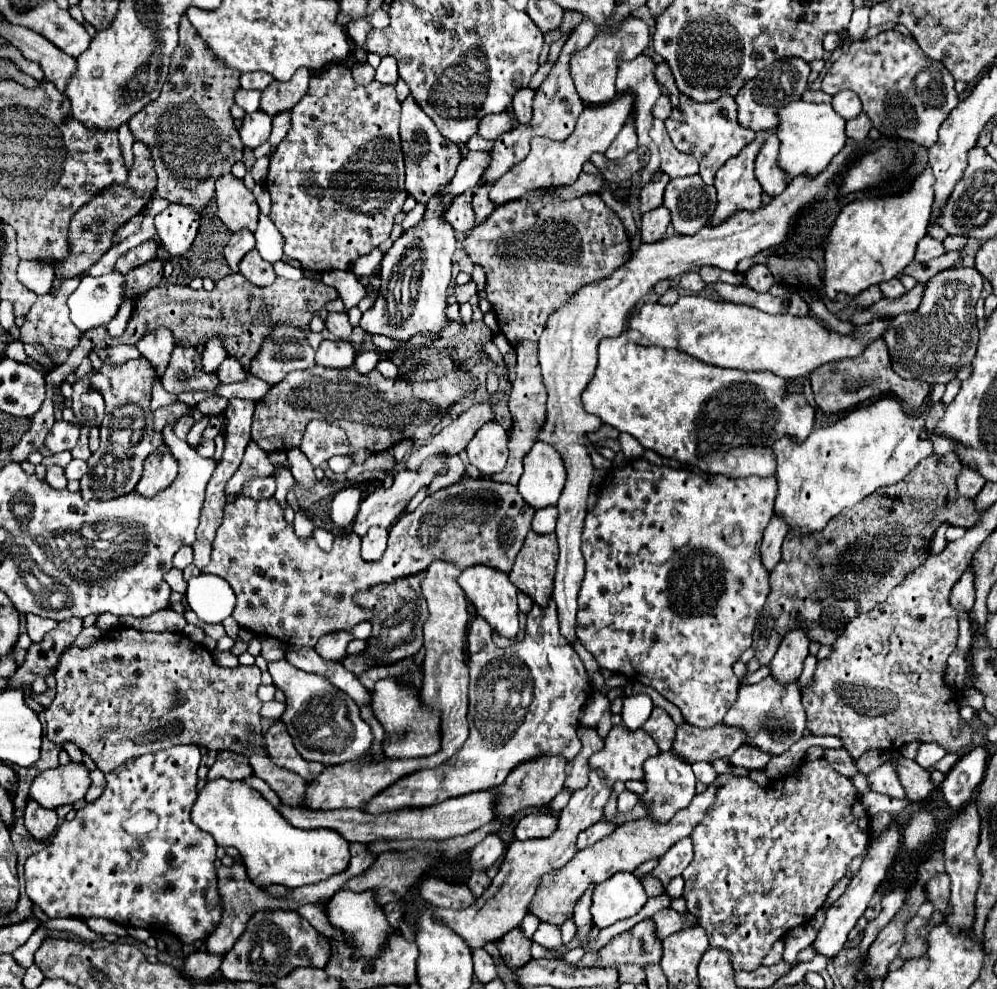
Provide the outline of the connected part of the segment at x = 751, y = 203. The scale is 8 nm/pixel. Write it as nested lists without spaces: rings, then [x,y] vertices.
[[[777,126],[775,130],[761,130],[753,142],[749,142],[741,154],[737,154],[735,158],[731,158],[731,162],[727,162],[727,166],[721,166],[717,170],[715,176],[715,188],[717,188],[717,208],[713,218],[709,220],[711,224],[719,224],[725,218],[729,218],[735,210],[757,210],[761,206],[761,192],[759,190],[759,180],[755,178],[755,158],[761,150],[761,144],[765,142],[765,138],[769,138],[771,134],[777,134]]]

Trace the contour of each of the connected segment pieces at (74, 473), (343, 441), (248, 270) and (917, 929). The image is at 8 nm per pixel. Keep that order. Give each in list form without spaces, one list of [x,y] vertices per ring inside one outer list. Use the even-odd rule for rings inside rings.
[[[71,460],[71,462],[65,466],[65,476],[67,476],[67,480],[81,480],[85,472],[87,472],[87,462],[83,462],[83,460]]]
[[[311,420],[305,428],[303,442],[299,446],[307,458],[311,458],[313,466],[325,464],[331,456],[349,456],[349,442],[345,432],[339,426]]]
[[[251,250],[243,256],[243,262],[239,262],[239,272],[255,286],[269,286],[277,276],[273,264],[265,262],[257,250]]]
[[[915,916],[913,922],[905,930],[907,936],[905,936],[905,942],[903,942],[901,950],[899,950],[899,956],[905,958],[905,960],[921,956],[925,952],[925,948],[927,948],[927,932],[929,932],[929,928],[931,928],[929,920],[923,920],[923,918]]]

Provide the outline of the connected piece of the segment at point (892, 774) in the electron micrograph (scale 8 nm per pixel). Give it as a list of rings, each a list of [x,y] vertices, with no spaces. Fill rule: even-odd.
[[[891,758],[883,766],[879,766],[875,772],[867,776],[872,791],[889,794],[893,798],[905,798],[905,790],[897,776],[897,760]]]

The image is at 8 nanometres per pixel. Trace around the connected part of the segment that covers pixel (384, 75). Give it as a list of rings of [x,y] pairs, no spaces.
[[[387,56],[387,58],[381,58],[381,64],[377,68],[377,74],[375,74],[375,80],[383,82],[383,84],[395,84],[399,78],[397,74],[397,62],[395,58]]]

